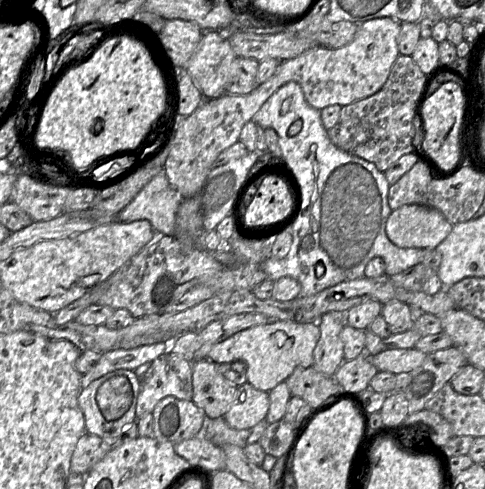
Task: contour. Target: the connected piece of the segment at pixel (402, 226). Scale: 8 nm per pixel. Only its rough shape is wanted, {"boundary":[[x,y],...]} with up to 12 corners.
{"boundary":[[437,209],[391,212],[386,234],[400,248],[434,250],[453,225]]}

